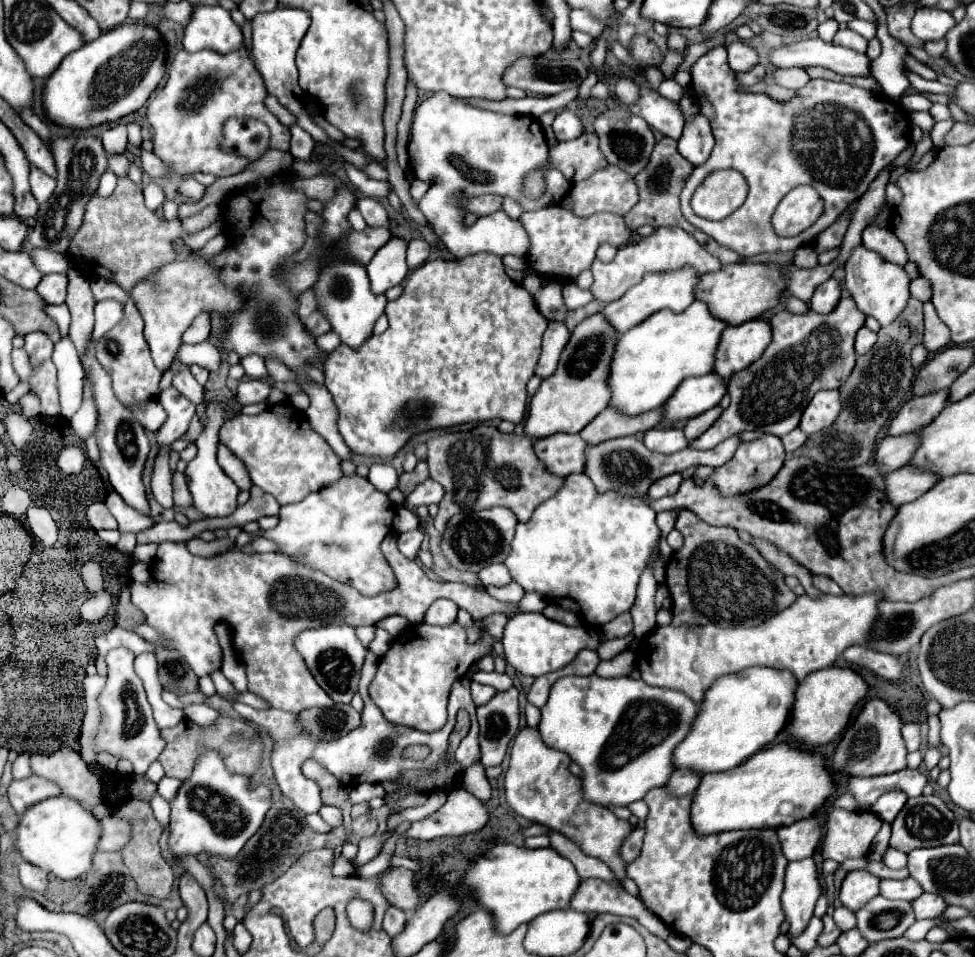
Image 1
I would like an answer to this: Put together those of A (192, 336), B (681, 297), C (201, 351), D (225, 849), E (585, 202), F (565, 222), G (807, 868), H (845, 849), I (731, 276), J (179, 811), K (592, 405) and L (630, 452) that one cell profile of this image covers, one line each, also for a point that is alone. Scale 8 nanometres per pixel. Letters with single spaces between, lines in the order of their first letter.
A
B
C
D J
E
F
G
H
I
K
L

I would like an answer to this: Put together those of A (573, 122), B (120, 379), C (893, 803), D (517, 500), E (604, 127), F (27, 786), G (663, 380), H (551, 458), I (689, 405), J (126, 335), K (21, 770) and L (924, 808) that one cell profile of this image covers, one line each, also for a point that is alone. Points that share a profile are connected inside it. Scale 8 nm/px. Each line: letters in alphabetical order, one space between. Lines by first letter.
A
B J
C
D
E
F
G
H
I
K
L

